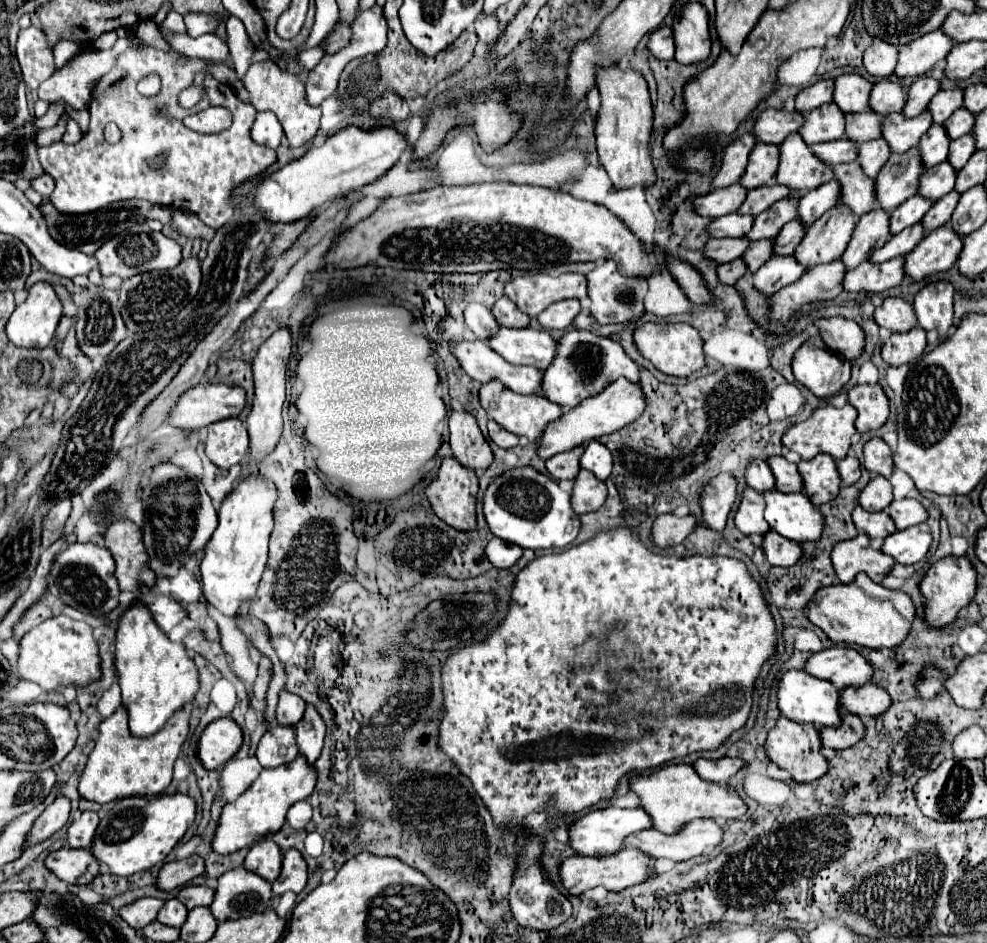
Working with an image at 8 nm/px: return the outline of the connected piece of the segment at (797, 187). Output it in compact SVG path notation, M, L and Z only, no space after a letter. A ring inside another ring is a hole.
M793 133L779 145L779 169L775 179L791 191L811 191L831 181L833 171L809 151L801 135Z

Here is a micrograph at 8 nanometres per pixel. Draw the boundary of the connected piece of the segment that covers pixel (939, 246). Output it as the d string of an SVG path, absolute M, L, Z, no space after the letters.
M939 227L937 231L925 235L921 243L905 255L905 277L919 283L929 275L947 271L955 265L957 255L961 253L961 235L949 231L947 227Z

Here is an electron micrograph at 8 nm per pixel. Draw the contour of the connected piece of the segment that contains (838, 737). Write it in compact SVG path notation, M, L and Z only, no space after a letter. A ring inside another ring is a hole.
M841 711L841 719L843 719L841 727L823 727L821 729L823 747L847 749L865 737L865 725L857 715Z

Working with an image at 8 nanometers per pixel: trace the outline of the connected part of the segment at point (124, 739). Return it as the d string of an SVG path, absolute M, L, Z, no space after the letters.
M121 705L111 717L103 719L99 725L99 737L95 739L95 747L89 753L87 765L83 769L81 781L79 781L79 795L97 801L97 803L109 803L115 799L125 799L131 795L159 795L167 789L173 775L173 763L181 751L181 745L187 739L189 733L189 717L191 711L181 707L177 709L165 727L149 737L135 737L129 731L127 725L127 709Z

